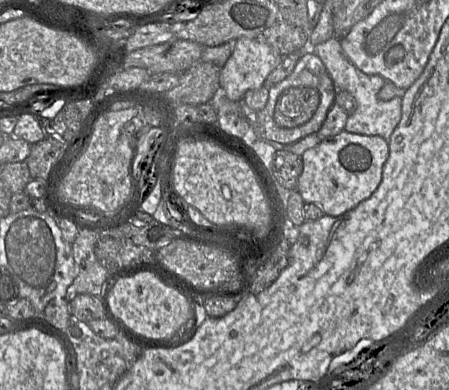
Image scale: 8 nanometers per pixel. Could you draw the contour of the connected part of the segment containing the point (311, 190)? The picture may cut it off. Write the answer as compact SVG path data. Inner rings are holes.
M343 130L301 155L303 169L296 190L306 204L320 206L325 215L341 216L376 191L388 156L388 140L378 135L355 134Z

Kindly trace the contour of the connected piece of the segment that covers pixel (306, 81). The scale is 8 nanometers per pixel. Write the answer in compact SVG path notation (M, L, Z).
M304 51L300 54L292 73L268 89L268 100L265 107L256 112L257 122L264 129L266 141L292 145L319 131L324 122L323 98L318 92L322 74L328 73L321 59L313 51Z

